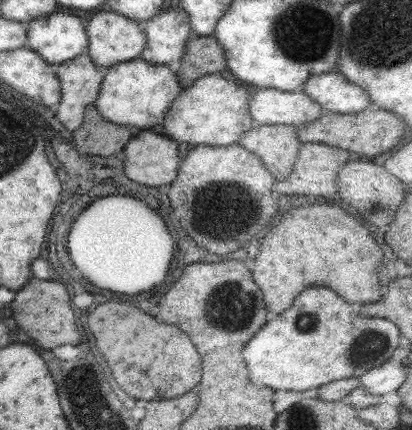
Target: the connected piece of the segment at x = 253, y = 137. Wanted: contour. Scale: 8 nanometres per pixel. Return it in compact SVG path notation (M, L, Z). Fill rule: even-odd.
M260 124L242 133L237 144L255 154L276 180L288 177L302 145L296 136L296 128Z

